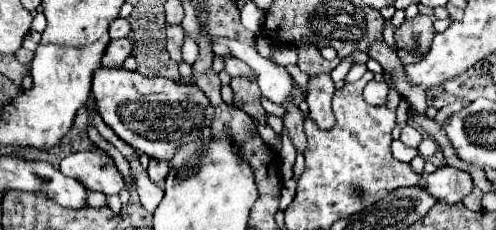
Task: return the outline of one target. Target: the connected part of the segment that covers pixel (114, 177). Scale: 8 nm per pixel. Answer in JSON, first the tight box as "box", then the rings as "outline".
{"box":[60,149,124,195],"outline":[[[100,149],[66,155],[60,161],[60,171],[68,177],[78,179],[90,191],[102,191],[110,195],[124,189],[124,179],[116,169],[114,159]]]}

